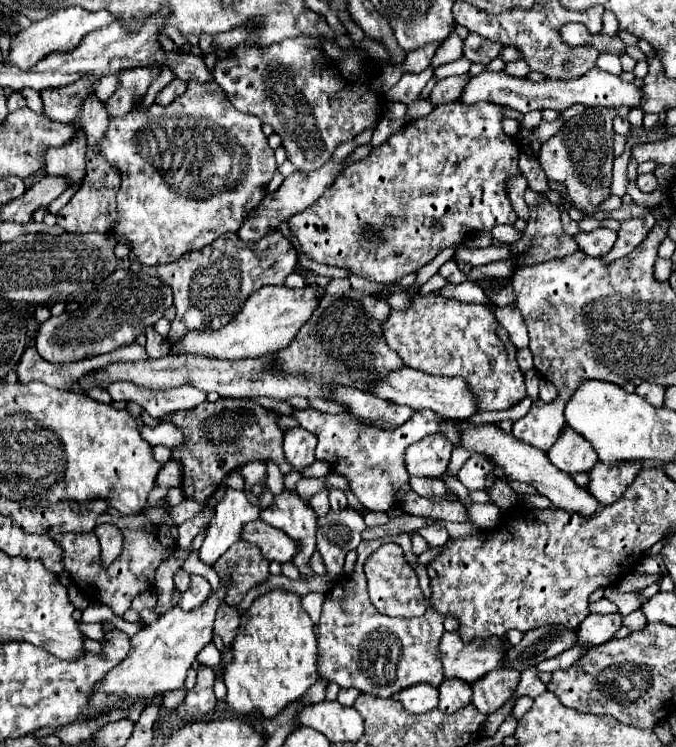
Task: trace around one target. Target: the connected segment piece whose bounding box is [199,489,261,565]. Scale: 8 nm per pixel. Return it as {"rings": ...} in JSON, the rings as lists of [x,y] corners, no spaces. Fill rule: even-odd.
{"rings":[[[229,489],[225,499],[215,507],[213,523],[199,549],[199,559],[205,565],[213,565],[235,541],[239,541],[243,525],[259,519],[259,511],[259,507],[247,501],[245,491]]]}

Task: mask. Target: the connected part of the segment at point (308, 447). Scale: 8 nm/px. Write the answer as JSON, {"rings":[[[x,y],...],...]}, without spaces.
{"rings":[[[293,427],[285,431],[285,437],[283,437],[285,457],[297,471],[303,467],[309,467],[315,461],[313,459],[315,445],[317,445],[317,437],[301,427]]]}

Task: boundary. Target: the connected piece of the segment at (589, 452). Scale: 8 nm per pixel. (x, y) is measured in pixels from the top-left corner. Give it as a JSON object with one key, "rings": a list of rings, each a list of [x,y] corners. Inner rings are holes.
{"rings":[[[565,427],[561,431],[547,455],[557,469],[569,475],[577,471],[589,471],[597,463],[597,453],[589,445],[589,441],[577,435],[571,427]]]}

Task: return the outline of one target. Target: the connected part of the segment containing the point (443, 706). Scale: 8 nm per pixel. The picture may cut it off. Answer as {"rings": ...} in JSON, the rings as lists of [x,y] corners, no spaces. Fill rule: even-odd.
{"rings":[[[445,679],[439,685],[439,709],[443,713],[455,713],[471,703],[471,684],[461,679]]]}

